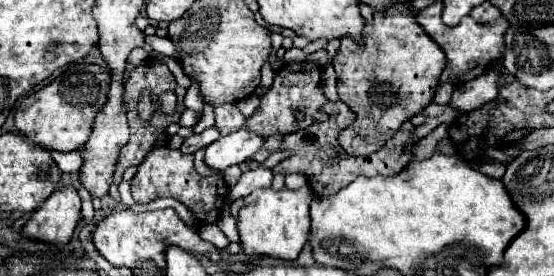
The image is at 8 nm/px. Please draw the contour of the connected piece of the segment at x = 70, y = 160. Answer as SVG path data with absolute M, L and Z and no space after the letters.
M74 150L74 152L66 152L66 154L60 154L60 152L50 152L52 160L58 164L58 168L62 172L70 172L70 174L76 174L80 170L80 162L82 162L82 152L80 150Z

